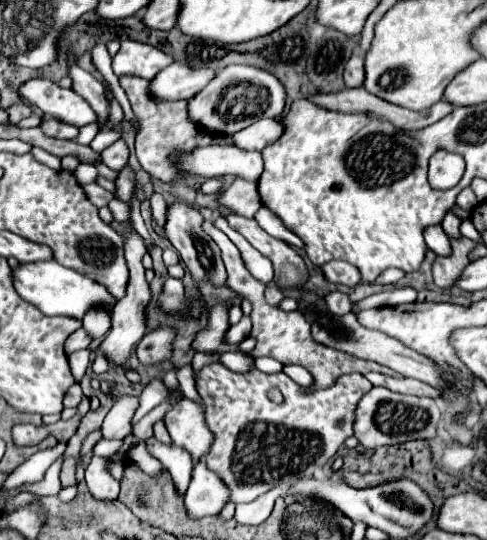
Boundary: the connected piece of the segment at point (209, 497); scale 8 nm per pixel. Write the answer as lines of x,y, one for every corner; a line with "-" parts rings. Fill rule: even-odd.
202,458
192,470
192,480
184,494
186,510
194,518
216,514
224,508
224,504
228,502
228,496
230,496
230,490
226,490
226,484
222,484
222,478
216,472
210,472

